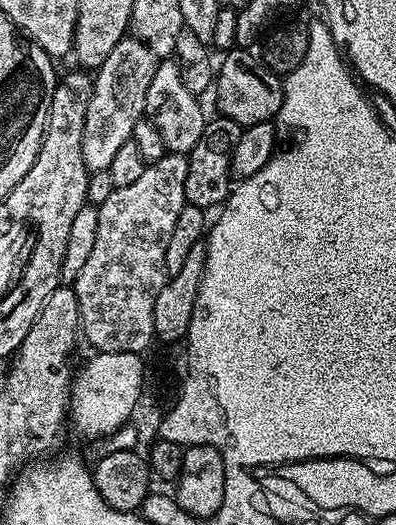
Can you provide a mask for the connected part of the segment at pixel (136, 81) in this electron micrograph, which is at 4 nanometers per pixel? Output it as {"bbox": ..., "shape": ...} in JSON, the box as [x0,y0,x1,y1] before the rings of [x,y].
{"bbox":[82,37,157,173],"shape":[[[126,37],[118,41],[110,57],[95,68],[92,96],[82,125],[82,161],[89,173],[107,171],[119,147],[130,142],[134,125],[144,115],[146,89],[150,89],[150,81],[154,81],[157,62],[156,54],[141,39]]]}

